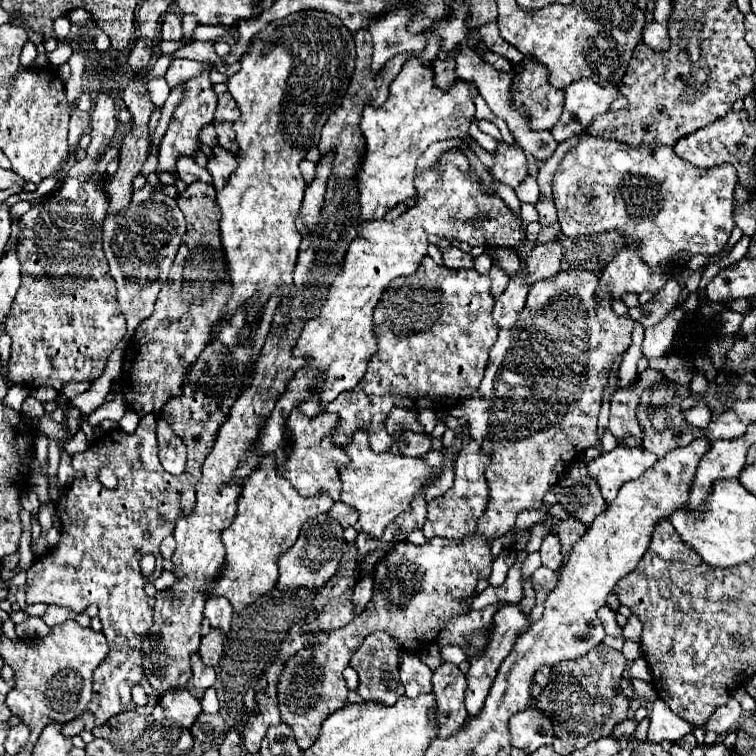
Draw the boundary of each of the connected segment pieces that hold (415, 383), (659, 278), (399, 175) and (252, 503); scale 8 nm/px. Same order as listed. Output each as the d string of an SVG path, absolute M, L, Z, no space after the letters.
M429 256L423 258L417 274L395 278L387 288L379 308L375 310L375 332L379 340L379 350L369 360L367 372L361 382L345 392L339 394L337 400L327 404L327 412L335 412L339 416L339 426L333 434L333 442L339 446L347 446L353 432L367 428L371 448L375 452L391 448L391 436L387 434L383 422L387 412L393 406L401 406L407 410L423 410L423 408L443 408L443 400L455 400L459 406L463 400L473 396L473 390L481 384L489 350L497 342L499 326L493 322L493 294L489 294L489 278L479 274L475 268L467 270L449 270L447 266L435 264Z
M623 248L617 258L613 258L601 278L599 278L599 290L597 290L597 302L609 298L611 302L619 300L625 292L645 292L645 290L657 290L661 284L665 284L667 278L663 278L663 272L651 272L637 250Z
M409 56L401 68L401 72L395 76L395 80L389 86L389 98L381 108L367 106L363 110L361 120L361 132L365 134L367 142L367 156L363 170L359 172L359 202L363 208L365 220L381 220L385 212L401 202L409 202L417 198L417 188L413 184L415 180L415 168L419 156L431 146L433 142L447 140L450 138L459 139L463 134L469 132L471 120L475 118L475 104L473 98L479 94L475 82L469 80L455 80L449 90L441 90L439 86L433 86L433 70L429 66L421 64L417 56Z
M267 454L261 458L259 470L243 482L237 506L237 516L233 518L231 526L225 528L221 534L221 540L227 550L227 564L223 564L217 582L205 588L205 594L225 596L231 602L233 610L241 612L243 606L253 604L261 594L269 592L275 586L279 578L279 554L293 546L305 520L327 512L333 506L333 500L329 498L329 494L315 494L313 498L297 494L297 490L289 486L289 480L279 474L275 454Z

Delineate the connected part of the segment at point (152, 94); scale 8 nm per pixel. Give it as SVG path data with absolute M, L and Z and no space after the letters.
M155 78L147 84L147 92L149 92L149 98L155 106L163 106L169 96L169 86L167 86L165 78Z

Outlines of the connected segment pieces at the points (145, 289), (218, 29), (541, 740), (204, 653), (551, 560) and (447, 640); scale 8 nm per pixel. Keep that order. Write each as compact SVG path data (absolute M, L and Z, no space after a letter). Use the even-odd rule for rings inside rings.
M147 180L141 190L135 190L129 206L121 214L109 214L103 222L103 250L109 262L109 272L117 284L121 312L127 320L127 338L137 332L137 326L153 314L161 284L167 280L181 238L185 236L185 216L177 202L161 194L159 180Z
M197 26L191 42L215 40L215 38L219 40L219 38L225 38L225 36L233 36L235 32L237 32L237 28L233 28L233 26Z
M527 708L517 712L509 720L511 744L525 752L535 752L541 746L549 746L553 742L553 722L541 714L541 710Z
M211 630L207 636L201 638L201 646L199 646L201 660L207 666L217 666L225 642L227 642L227 636L221 630Z
M547 534L547 538L541 544L541 550L539 550L543 566L547 566L551 570L557 570L561 566L563 556L561 556L561 546L559 544L561 544L561 540L559 540L557 534Z
M501 604L487 606L483 610L473 610L469 614L453 618L445 626L445 630L441 630L441 634L437 636L437 642L441 646L445 646L445 644L457 644L467 654L475 654L473 650L477 650L477 648L481 648L485 644L485 638L481 634L487 632L487 628L489 628L489 624L493 620L493 614L499 610L499 606ZM465 636L471 636L471 646L465 646Z

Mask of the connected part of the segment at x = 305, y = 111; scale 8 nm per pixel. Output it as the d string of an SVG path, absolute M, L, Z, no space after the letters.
M301 10L301 14L293 14L271 24L269 38L253 38L251 48L241 56L239 64L241 70L227 82L229 92L241 110L241 118L233 124L237 144L241 148L237 158L239 166L231 174L227 186L217 192L217 204L221 206L221 244L225 248L229 276L233 282L233 296L223 312L223 318L227 314L235 314L235 310L253 294L259 294L259 302L265 306L273 294L285 298L293 290L291 276L301 244L301 232L295 228L295 216L305 192L299 162L311 146L317 146L325 120L345 96L355 68L353 32L345 30L341 20L333 14L321 14L321 10Z

